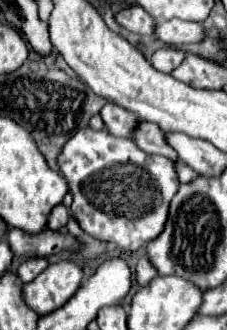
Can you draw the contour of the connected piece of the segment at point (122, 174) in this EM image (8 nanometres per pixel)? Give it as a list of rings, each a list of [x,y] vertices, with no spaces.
[[[78,130],[58,156],[60,174],[72,194],[70,212],[84,232],[102,242],[112,242],[124,252],[136,252],[154,240],[168,218],[168,204],[178,192],[172,160],[142,152],[130,138],[112,136],[108,130]]]

